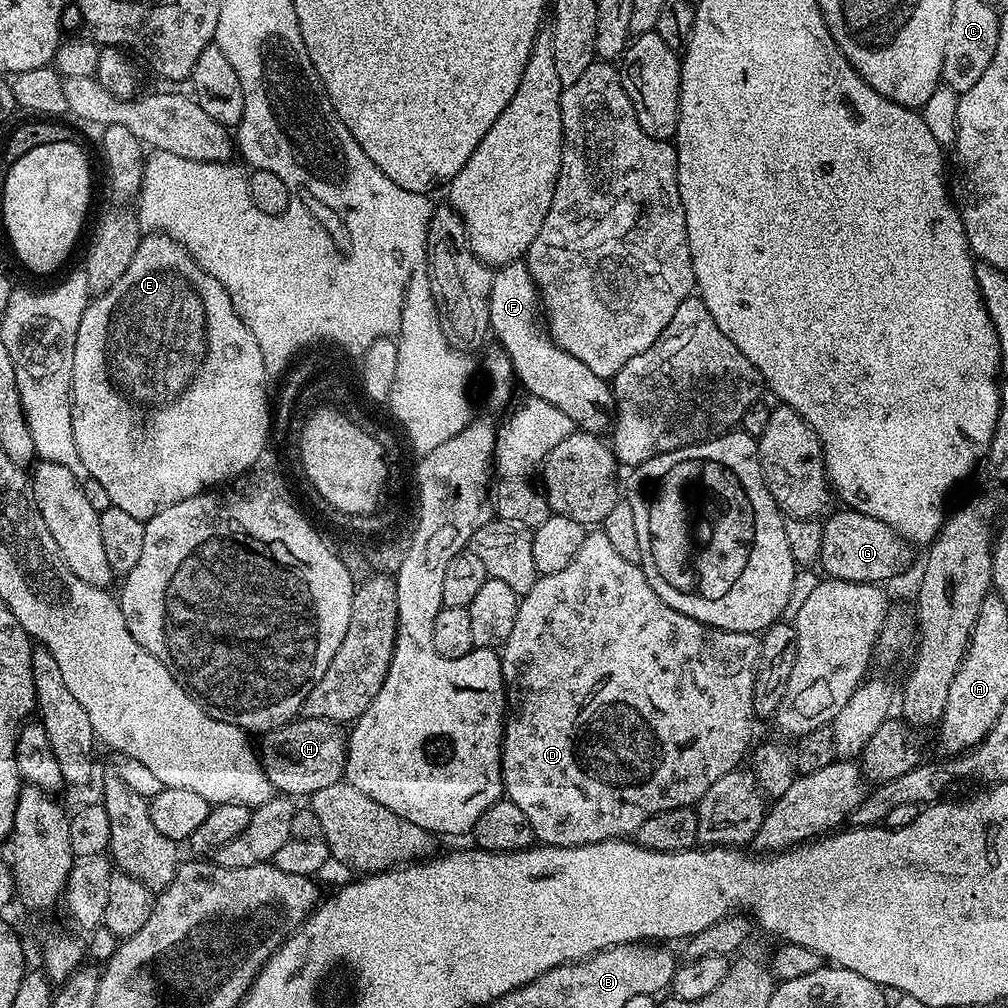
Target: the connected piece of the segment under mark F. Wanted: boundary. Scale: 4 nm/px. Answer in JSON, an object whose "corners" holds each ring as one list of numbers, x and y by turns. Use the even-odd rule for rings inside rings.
{"corners":[[527,263,503,265,493,275,490,290,490,328,494,336,500,339,497,340,499,347,509,355,519,387,521,384,528,396,537,396,542,398,542,402,550,402,550,406,558,406,558,410,562,410,562,414,566,414,566,418,570,418,573,425,581,432,604,434,609,431,616,410,609,381,605,377,594,374,594,370,582,366,578,358,574,358,572,354,566,354,566,350,559,348,551,336,546,334,542,327,540,293,536,290,532,275,528,273]]}

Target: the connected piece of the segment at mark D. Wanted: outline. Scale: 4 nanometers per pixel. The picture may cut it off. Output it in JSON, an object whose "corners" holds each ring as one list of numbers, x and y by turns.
{"corners":[[589,531,584,537,582,547,578,549,578,554,574,554,573,560,564,569,558,570,554,574,540,576,534,582,532,589,525,596,520,597,518,618,514,618,514,630,510,630,510,638,504,643,503,649,499,653,506,697,504,742,502,744,502,754,500,755,500,773,504,782,504,796,510,802,514,802,514,806,518,806,518,810,522,810,522,814,526,814,526,819,530,822,530,830,534,830,536,840,541,845,553,848,569,848,570,846,586,846,587,844,606,842,607,840,622,840,635,834,638,826,642,826,642,822,646,822,646,818,654,818,654,814,662,814,666,810,686,808,699,804,702,794,706,794,706,790,710,790,710,786,714,786,714,782,718,782,718,778,722,778,722,774,730,774,741,767,740,759,743,756,745,759,753,747,752,724,754,725,754,717,752,715,752,695,754,694,756,663,758,662,759,653,759,635,751,632,727,632,721,628,709,628,708,625,698,622,670,606,666,606,666,602,662,602,662,598,658,598,658,594,654,594,644,569,639,564,622,558,622,554,618,554,618,550,614,550,614,545,610,543,610,538,606,538,604,531]]}

